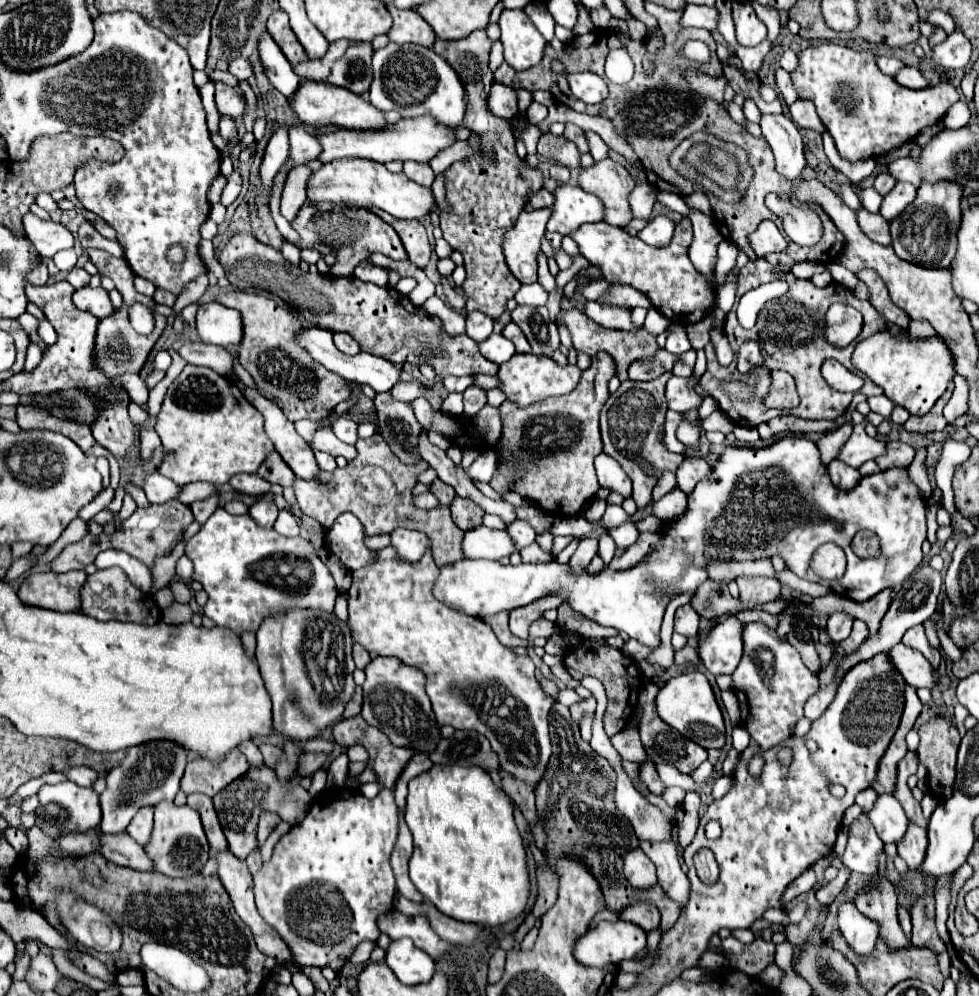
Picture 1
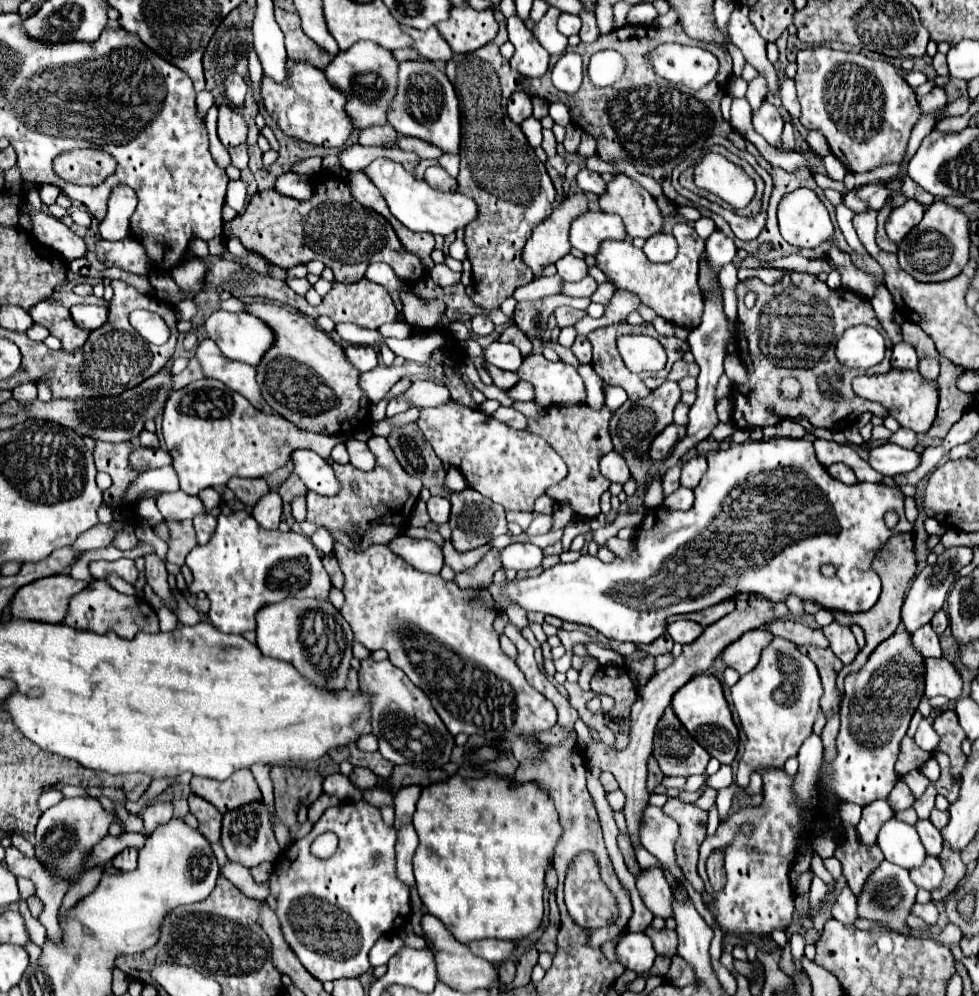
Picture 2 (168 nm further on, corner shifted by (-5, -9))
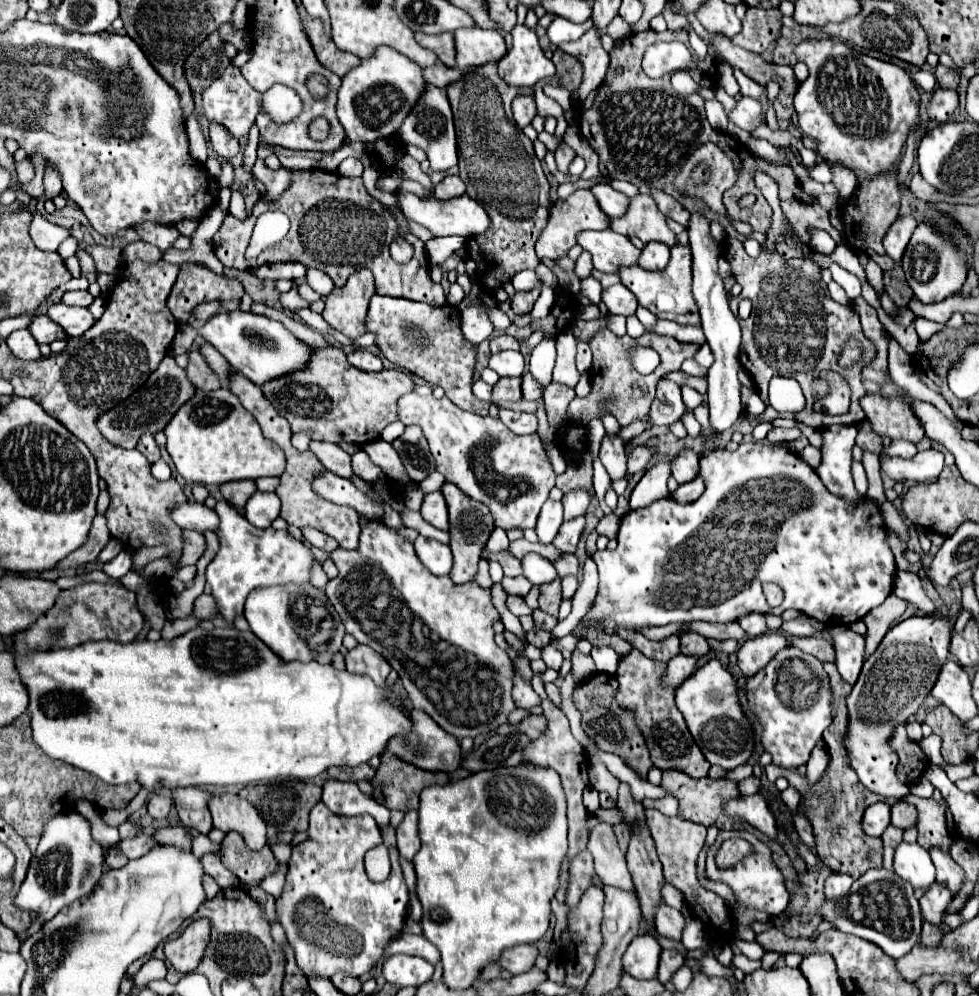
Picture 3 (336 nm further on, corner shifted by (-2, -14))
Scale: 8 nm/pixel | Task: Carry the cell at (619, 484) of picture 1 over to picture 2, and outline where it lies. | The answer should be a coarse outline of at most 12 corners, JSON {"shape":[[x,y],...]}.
{"shape":[[617,451],[607,453],[599,469],[611,483],[627,483],[631,473]]}

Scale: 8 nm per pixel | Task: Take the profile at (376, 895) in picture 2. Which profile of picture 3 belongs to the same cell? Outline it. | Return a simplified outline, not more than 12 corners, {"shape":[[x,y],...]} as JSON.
{"shape":[[318,802],[276,914],[310,976],[366,974],[408,890],[370,814]]}

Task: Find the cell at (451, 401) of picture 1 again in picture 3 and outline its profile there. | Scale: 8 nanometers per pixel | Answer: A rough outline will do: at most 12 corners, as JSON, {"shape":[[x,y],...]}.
{"shape":[[474,382],[474,396],[482,402],[492,402],[492,386]]}

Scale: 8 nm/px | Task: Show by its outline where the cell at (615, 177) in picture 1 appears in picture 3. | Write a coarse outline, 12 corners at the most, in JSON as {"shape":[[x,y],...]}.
{"shape":[[646,194],[630,198],[610,228],[644,244],[676,244],[666,216]]}

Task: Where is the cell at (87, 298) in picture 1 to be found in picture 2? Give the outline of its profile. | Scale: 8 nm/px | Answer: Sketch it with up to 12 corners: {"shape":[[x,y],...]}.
{"shape":[[73,305],[75,325],[87,331],[107,321],[103,305]]}

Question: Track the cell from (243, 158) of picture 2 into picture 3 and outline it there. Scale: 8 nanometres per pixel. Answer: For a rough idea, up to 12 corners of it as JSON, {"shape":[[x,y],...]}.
{"shape":[[222,162],[222,174],[216,182],[224,188],[234,180],[230,162]]}

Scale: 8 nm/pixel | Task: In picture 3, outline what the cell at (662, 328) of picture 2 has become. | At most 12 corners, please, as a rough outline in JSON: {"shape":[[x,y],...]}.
{"shape":[[640,305],[636,316],[646,329],[658,321],[655,315]]}

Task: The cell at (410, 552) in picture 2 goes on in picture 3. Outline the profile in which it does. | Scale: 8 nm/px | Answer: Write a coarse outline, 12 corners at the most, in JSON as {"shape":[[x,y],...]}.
{"shape":[[418,536],[414,550],[436,576],[452,570],[450,546]]}

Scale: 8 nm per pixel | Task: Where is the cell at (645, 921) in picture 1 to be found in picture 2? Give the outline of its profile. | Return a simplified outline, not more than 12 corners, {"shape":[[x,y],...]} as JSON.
{"shape":[[675,931],[645,933],[653,939],[653,947],[663,957],[677,955]]}

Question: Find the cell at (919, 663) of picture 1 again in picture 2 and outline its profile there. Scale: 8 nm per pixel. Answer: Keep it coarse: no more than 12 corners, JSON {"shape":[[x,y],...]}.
{"shape":[[945,657],[925,659],[925,697],[957,699],[963,679]]}

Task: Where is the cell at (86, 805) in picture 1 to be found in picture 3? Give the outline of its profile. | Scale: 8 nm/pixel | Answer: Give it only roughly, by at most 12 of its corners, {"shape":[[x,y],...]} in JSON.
{"shape":[[78,812],[46,822],[16,896],[44,920],[92,892],[102,848]]}

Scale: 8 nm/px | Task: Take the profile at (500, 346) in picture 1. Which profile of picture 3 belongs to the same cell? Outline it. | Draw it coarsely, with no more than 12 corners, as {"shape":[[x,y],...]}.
{"shape":[[514,350],[490,356],[498,376],[522,376],[524,356]]}

